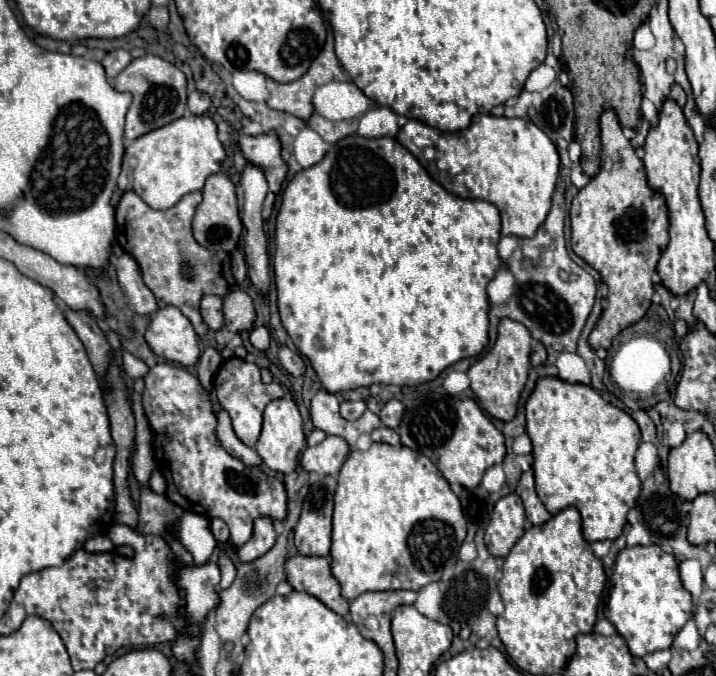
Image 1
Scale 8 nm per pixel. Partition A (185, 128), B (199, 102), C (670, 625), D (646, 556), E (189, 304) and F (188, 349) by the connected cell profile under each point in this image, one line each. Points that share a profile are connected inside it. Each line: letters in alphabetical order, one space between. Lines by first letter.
A
B
C D
E
F

